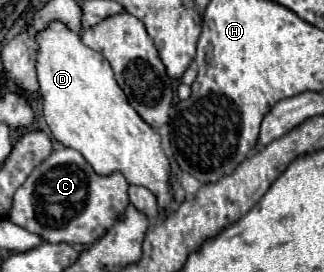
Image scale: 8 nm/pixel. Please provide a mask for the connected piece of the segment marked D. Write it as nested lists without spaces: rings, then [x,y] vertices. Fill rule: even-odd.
[[[52,22],[46,30],[38,34],[40,52],[36,58],[36,70],[38,70],[38,82],[40,82],[40,96],[44,104],[44,118],[52,130],[52,136],[80,154],[84,154],[84,160],[96,170],[96,174],[114,174],[122,172],[124,178],[134,186],[144,186],[152,190],[152,194],[158,200],[158,206],[162,210],[168,210],[174,202],[174,192],[170,184],[170,162],[162,150],[160,134],[148,126],[140,114],[128,104],[124,92],[116,84],[116,78],[112,74],[112,68],[108,60],[82,44],[80,36],[68,30],[62,22]]]

